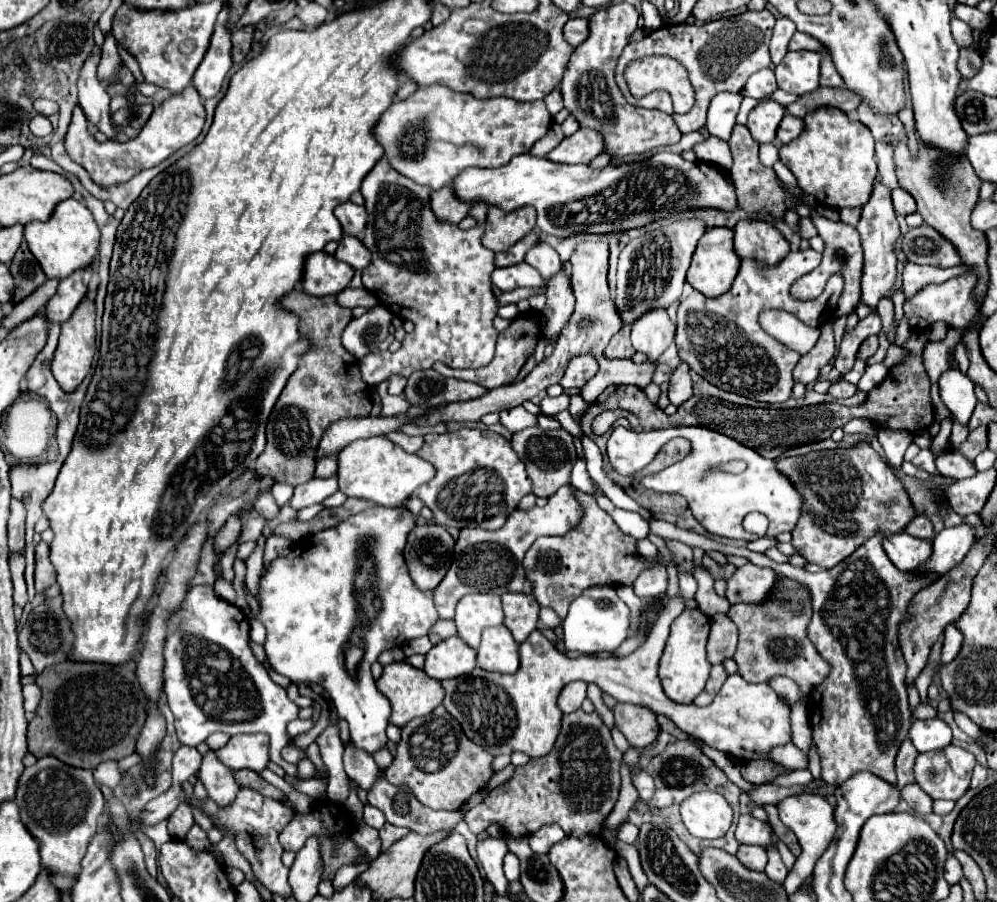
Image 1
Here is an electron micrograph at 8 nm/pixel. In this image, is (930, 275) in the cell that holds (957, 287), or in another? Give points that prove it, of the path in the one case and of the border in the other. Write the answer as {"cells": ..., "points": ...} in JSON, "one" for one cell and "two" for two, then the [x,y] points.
{"cells":"two","points":[[907,299],[914,297],[927,285],[945,283],[945,281],[953,277],[960,277],[971,271]]}

